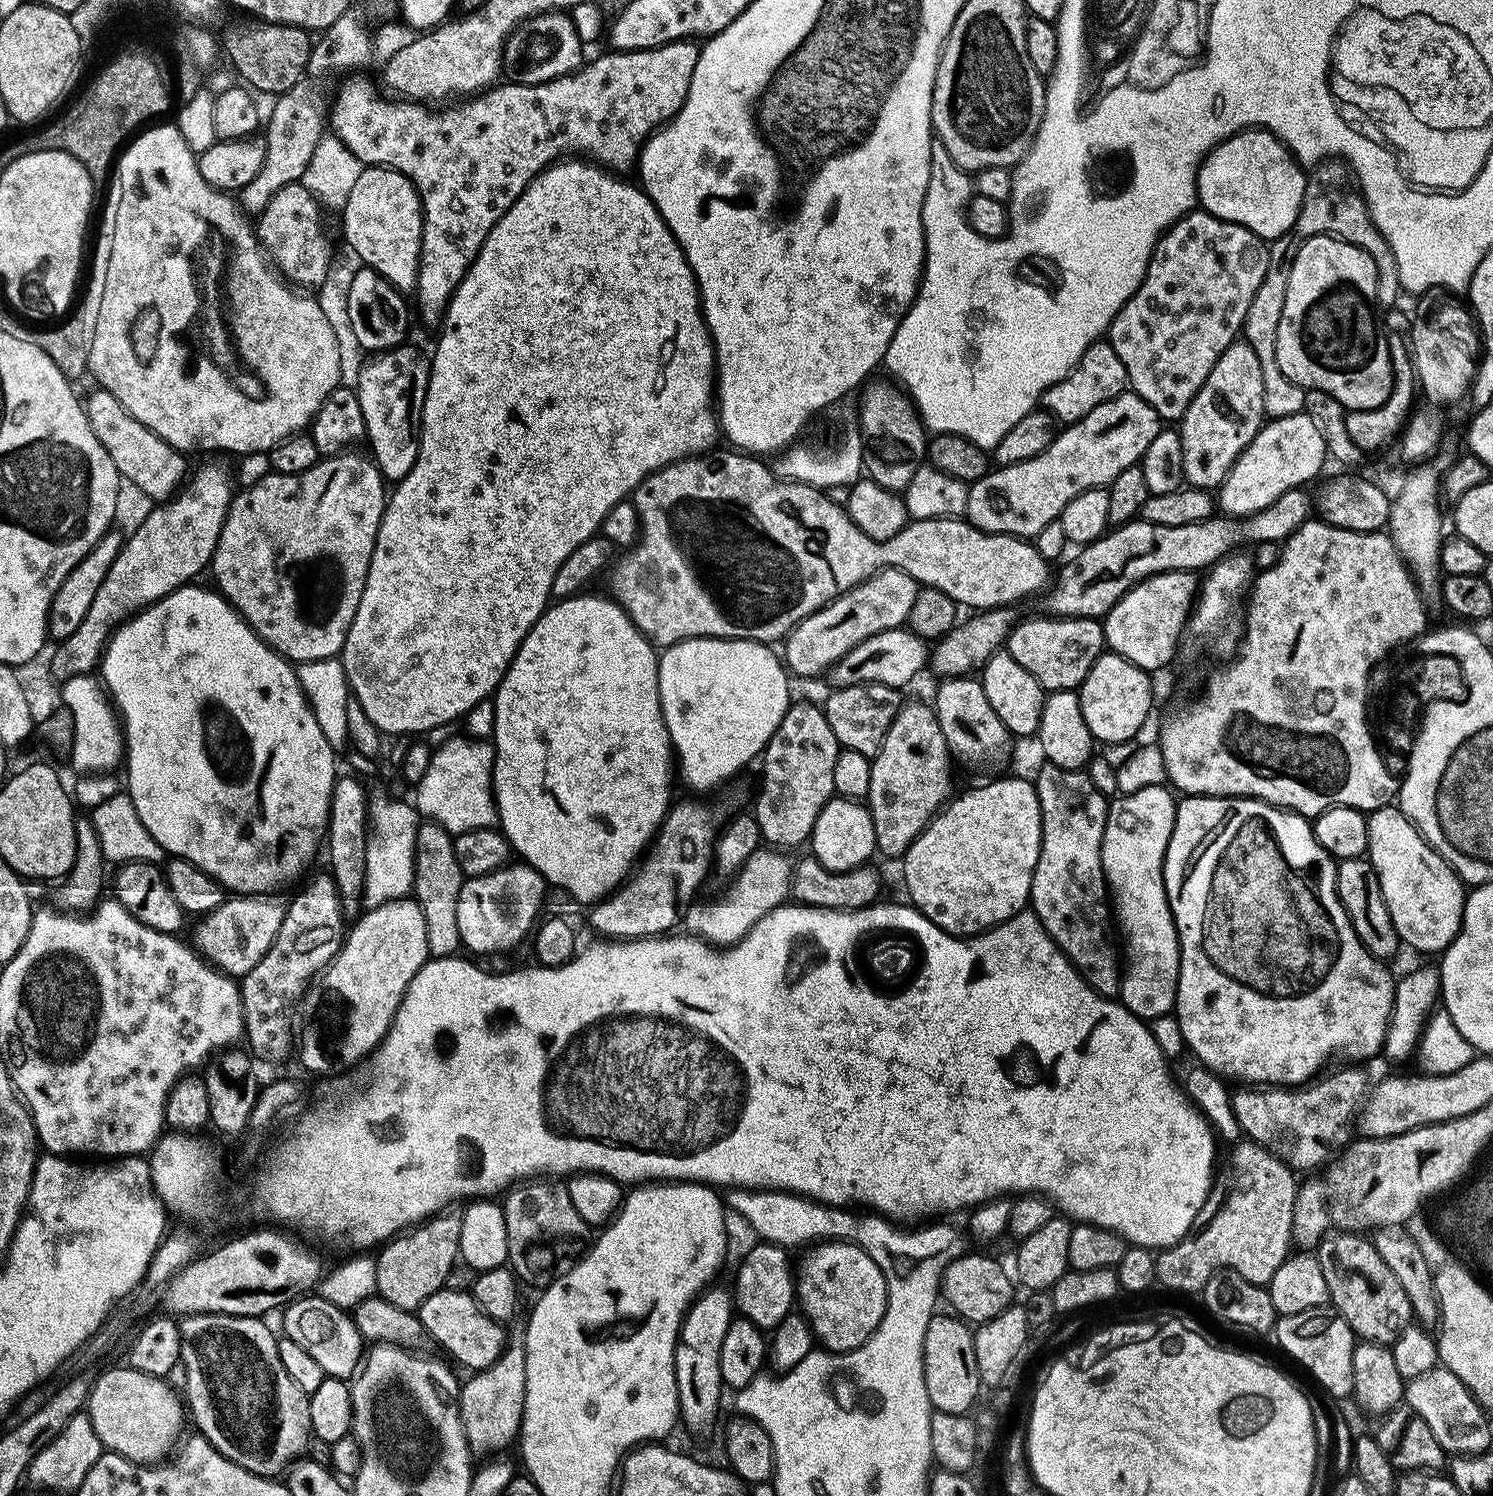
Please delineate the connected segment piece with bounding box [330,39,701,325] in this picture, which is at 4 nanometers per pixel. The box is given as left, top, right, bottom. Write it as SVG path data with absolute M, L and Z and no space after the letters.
M695 39L675 40L669 44L663 44L657 48L647 48L637 52L617 52L608 50L605 56L600 56L596 61L585 63L583 67L575 72L570 72L566 76L556 76L546 84L521 84L519 82L497 83L495 86L465 99L463 102L456 102L453 108L444 108L441 112L435 112L435 107L424 102L413 102L407 98L389 98L387 95L380 96L381 89L371 84L364 74L356 74L348 80L336 92L336 101L330 104L330 128L338 139L344 143L350 151L361 160L364 166L387 166L401 172L416 187L416 193L420 195L420 203L424 205L424 225L422 226L422 250L420 251L420 265L416 275L416 286L414 297L416 304L420 307L420 316L428 324L439 325L443 321L444 313L448 310L448 304L452 300L452 295L457 286L462 282L462 278L468 272L468 267L474 262L478 250L486 242L490 230L514 206L514 202L526 190L526 186L536 175L544 171L550 164L555 164L561 158L569 154L587 154L595 163L611 170L616 174L628 174L637 167L640 159L640 150L643 148L649 136L657 128L668 123L675 116L676 111L686 102L686 94L690 90L690 78L694 78L694 66L698 66L701 45Z

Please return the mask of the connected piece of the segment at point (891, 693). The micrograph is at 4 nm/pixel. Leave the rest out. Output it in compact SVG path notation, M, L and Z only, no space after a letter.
M851 684L845 688L833 687L831 691L822 707L838 742L844 748L858 750L858 754L863 756L875 756L886 730L890 730L890 722L894 722L898 714L902 703L901 693L885 684Z

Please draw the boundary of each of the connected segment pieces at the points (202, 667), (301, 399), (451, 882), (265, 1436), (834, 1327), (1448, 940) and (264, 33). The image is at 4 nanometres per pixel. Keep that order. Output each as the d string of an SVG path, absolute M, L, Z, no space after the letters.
M189 582L183 588L176 588L170 595L163 596L156 604L152 604L150 607L145 608L143 612L137 612L135 616L125 620L123 624L113 631L112 638L109 640L107 648L104 649L103 657L98 665L99 679L102 681L111 703L114 705L115 711L118 713L119 719L122 721L122 731L126 741L126 765L128 764L128 787L126 787L126 793L133 800L134 809L137 810L138 818L142 820L143 826L146 826L146 830L160 843L165 853L171 854L173 857L181 856L190 862L194 862L194 866L206 870L206 874L213 876L229 893L272 894L280 890L283 884L288 884L291 880L298 879L303 874L304 867L311 862L312 855L316 852L316 847L319 844L321 847L322 833L328 827L328 811L330 810L330 802L332 801L332 787L336 785L338 779L338 771L336 772L336 758L338 756L332 750L330 742L326 740L325 734L322 734L322 726L318 726L318 719L312 712L308 699L304 697L304 692L300 689L297 669L289 661L285 660L280 653L275 652L240 617L240 613L237 612L235 606L225 596L220 595L219 591L213 590L211 587L209 587L210 589L199 588L197 584L196 582Z
M175 123L151 128L144 130L149 132L141 131L118 156L120 201L116 204L116 217L112 220L106 286L102 286L102 306L98 306L98 322L94 326L88 355L88 372L96 375L95 383L114 394L114 398L118 398L118 402L122 402L126 411L138 418L142 426L180 452L237 452L240 456L247 452L267 454L289 436L303 433L318 414L322 402L326 402L334 389L341 387L338 341L322 314L317 297L297 290L275 267L270 266L259 239L254 235L251 219L244 224L244 248L240 248L240 240L236 240L236 252L232 252L232 256L224 256L224 252L220 252L223 244L232 244L232 232L240 232L240 228L236 228L236 216L240 212L232 212L237 201L231 195L211 188L202 178L200 168L192 168L192 163L198 159L197 153L192 152Z
M421 823L417 830L412 892L426 918L429 957L455 956L461 951L462 945L458 934L458 894L465 879L455 856L453 833L446 831L440 824Z
M194 1314L193 1316L183 1317L179 1321L180 1337L182 1338L182 1364L192 1364L192 1348L196 1348L196 1352L200 1354L200 1372L206 1373L208 1366L212 1366L212 1376L220 1382L226 1384L218 1384L212 1387L212 1394L215 1399L215 1410L222 1417L223 1423L226 1425L229 1433L235 1434L244 1442L244 1468L250 1470L259 1476L269 1478L279 1477L281 1474L295 1461L297 1458L303 1457L309 1451L310 1441L313 1439L310 1418L310 1400L309 1393L302 1390L302 1386L298 1386L298 1382L294 1382L294 1378L290 1378L290 1374L286 1374L286 1366L282 1366L282 1358L278 1358L278 1336L264 1325L265 1321L259 1316L223 1316L222 1314Z
M829 1240L809 1247L808 1252L801 1258L794 1272L796 1282L796 1300L799 1311L812 1327L812 1335L817 1341L825 1344L827 1351L832 1354L843 1354L864 1344L871 1338L873 1330L880 1325L888 1311L888 1287L882 1270L866 1254L863 1248L856 1244L845 1244L843 1240Z
M1389 806L1374 810L1368 816L1368 851L1367 859L1371 860L1378 882L1382 886L1382 898L1386 902L1386 910L1390 910L1390 918L1394 922L1394 930L1401 941L1420 952L1443 953L1452 945L1452 940L1460 933L1460 923L1464 921L1464 902L1466 885L1447 862L1424 841L1424 835L1404 817L1399 807Z
M249 19L249 24L236 24L228 28L222 36L222 52L228 55L230 63L236 67L243 83L249 89L271 94L283 94L294 85L301 83L308 72L308 63L314 43L309 29L299 28L293 24L274 24Z

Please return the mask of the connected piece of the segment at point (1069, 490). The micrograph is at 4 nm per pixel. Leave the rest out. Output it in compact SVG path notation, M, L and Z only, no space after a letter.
M1125 390L1118 398L1094 406L1086 418L1067 425L1042 454L1021 464L989 470L968 489L966 519L983 532L1035 538L1038 530L1060 519L1062 510L1078 494L1110 485L1128 467L1139 465L1146 446L1162 430L1162 417L1140 396Z

